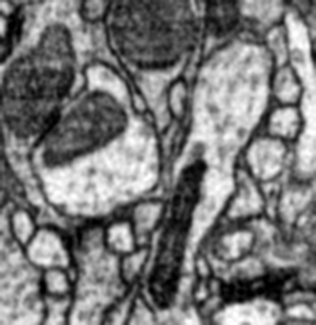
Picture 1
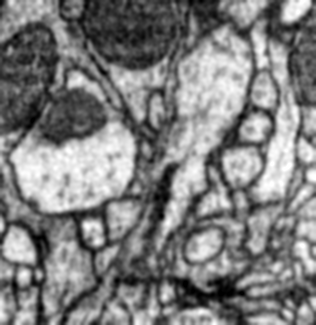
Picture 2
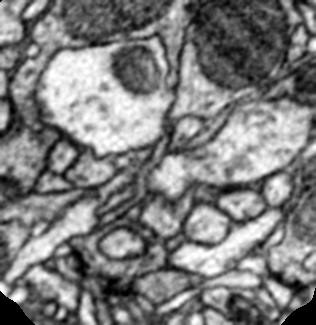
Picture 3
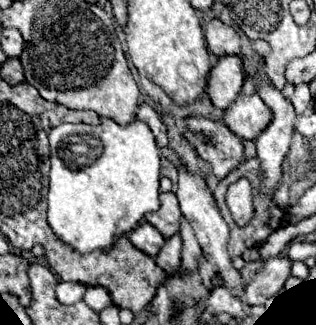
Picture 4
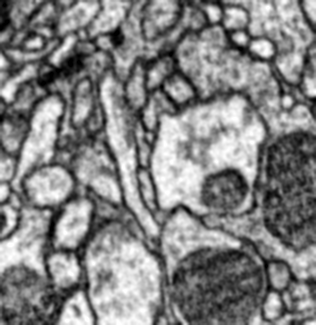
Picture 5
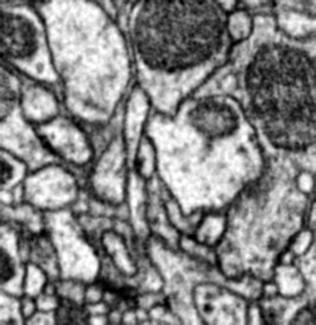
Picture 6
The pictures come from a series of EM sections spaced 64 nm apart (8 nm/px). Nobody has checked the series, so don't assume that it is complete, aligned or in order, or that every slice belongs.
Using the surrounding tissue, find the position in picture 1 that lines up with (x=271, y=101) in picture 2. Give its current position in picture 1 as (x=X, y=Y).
(x=294, y=96)

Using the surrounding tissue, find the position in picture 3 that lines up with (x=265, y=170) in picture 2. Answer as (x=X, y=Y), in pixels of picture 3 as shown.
(x=221, y=241)

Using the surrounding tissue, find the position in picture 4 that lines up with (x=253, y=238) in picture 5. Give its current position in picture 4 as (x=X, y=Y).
(x=44, y=105)

